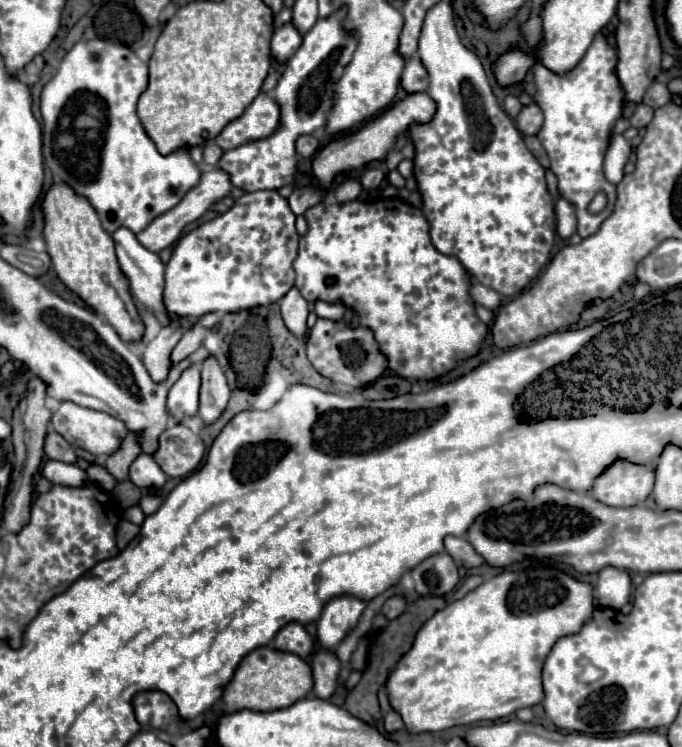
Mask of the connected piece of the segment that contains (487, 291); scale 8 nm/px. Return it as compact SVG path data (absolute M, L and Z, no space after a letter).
M472 283L470 285L470 297L472 297L472 301L476 303L476 305L482 305L482 307L486 307L486 309L498 309L498 305L500 305L500 295L494 291L494 289L490 289L490 287L486 287L486 285L482 285L482 283Z

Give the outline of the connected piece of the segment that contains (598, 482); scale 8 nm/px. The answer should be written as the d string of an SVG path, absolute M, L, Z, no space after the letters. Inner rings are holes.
M616 459L594 479L592 497L612 505L630 507L642 503L654 487L654 469L628 459Z

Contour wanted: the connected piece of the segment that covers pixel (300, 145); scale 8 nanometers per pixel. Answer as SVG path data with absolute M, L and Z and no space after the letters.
M300 135L296 139L296 153L302 157L312 157L318 151L318 139L314 135Z

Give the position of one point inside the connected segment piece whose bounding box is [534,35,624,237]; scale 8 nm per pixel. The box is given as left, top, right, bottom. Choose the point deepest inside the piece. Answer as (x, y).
(580, 108)

